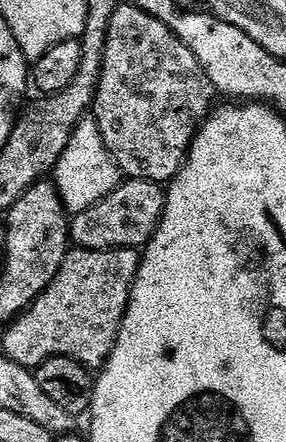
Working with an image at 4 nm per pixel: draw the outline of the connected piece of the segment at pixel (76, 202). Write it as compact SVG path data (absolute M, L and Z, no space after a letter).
M86 117L72 133L71 142L60 157L53 172L53 181L60 191L66 212L71 215L82 213L88 207L102 201L121 183L121 172L102 141L97 122Z

